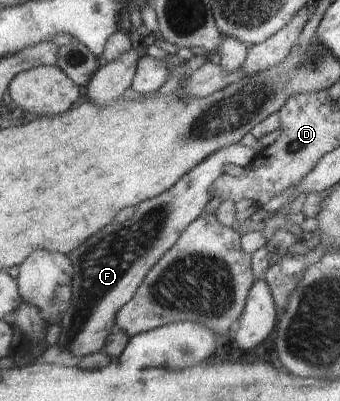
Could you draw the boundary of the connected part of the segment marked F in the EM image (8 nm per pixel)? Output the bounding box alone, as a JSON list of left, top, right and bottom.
[57,129,281,358]

